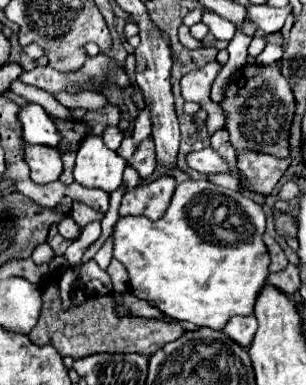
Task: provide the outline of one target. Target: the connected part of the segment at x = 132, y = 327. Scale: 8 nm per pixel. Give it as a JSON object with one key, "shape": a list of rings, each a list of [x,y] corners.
{"shape":[[[51,280],[43,286],[41,292],[43,298],[43,308],[41,316],[31,330],[29,338],[35,344],[53,344],[61,356],[71,356],[71,358],[85,358],[93,354],[127,354],[127,352],[137,352],[151,356],[159,348],[163,348],[167,342],[177,340],[181,332],[185,332],[179,324],[169,324],[165,320],[157,318],[139,318],[139,316],[117,316],[115,310],[115,300],[113,296],[95,296],[89,298],[87,302],[81,304],[69,304],[69,308],[63,308],[61,296],[59,296],[59,282]]]}

